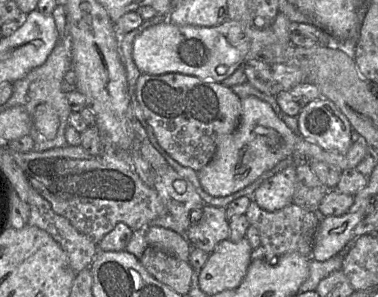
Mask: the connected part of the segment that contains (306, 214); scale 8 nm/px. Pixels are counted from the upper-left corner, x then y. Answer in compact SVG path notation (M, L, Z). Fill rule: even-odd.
M251 200L245 216L250 225L258 230L261 246L264 248L264 260L267 262L270 263L273 259L290 253L298 253L306 257L312 256L314 238L319 225L313 212L296 204L269 212L261 209L254 200Z

